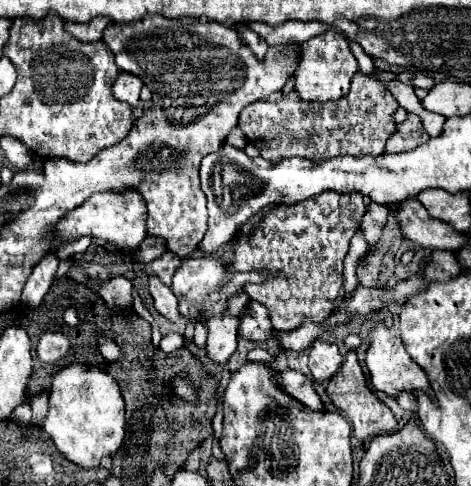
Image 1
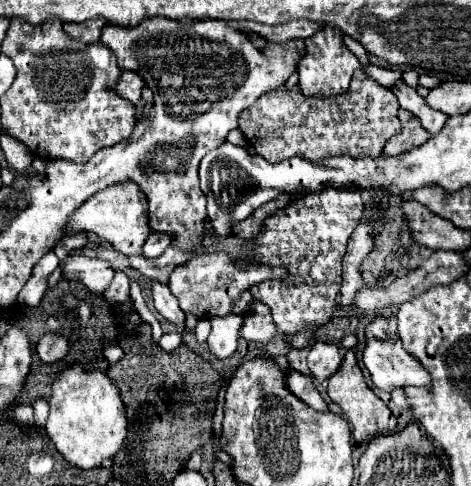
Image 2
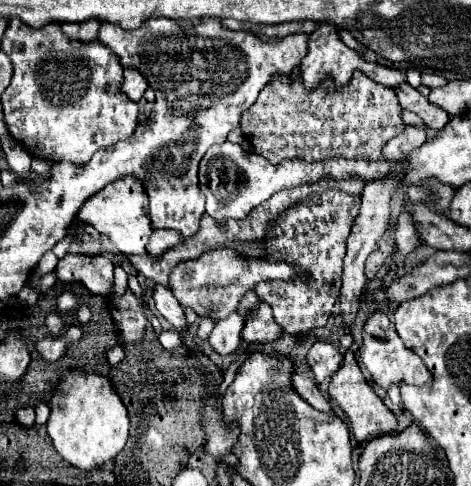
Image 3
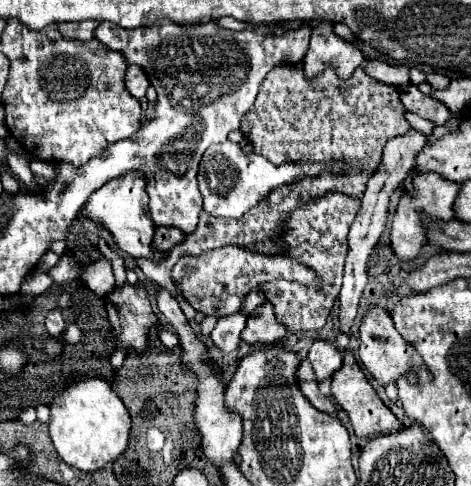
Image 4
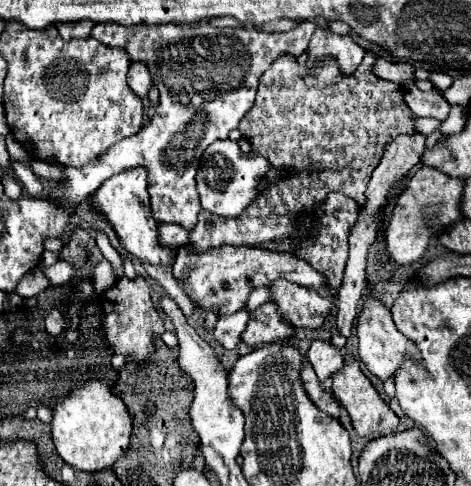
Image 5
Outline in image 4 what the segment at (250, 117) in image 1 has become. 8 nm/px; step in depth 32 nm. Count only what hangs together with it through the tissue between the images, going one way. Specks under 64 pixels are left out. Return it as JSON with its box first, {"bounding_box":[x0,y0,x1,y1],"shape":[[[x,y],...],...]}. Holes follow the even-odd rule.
{"bounding_box":[240,66,408,166],"shape":[[[276,66],[268,72],[254,106],[242,116],[240,130],[254,152],[272,164],[290,162],[332,162],[344,160],[352,166],[376,166],[382,160],[384,144],[408,132],[404,106],[394,86],[372,80],[356,68],[348,80],[338,80],[332,68],[308,84],[302,66]]]}

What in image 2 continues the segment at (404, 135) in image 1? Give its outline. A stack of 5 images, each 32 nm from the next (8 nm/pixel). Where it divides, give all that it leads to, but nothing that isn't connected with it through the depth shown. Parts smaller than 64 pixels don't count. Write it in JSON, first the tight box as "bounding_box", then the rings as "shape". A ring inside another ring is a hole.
{"bounding_box":[384,118,430,156],"shape":[[[418,118],[410,120],[410,122],[404,122],[400,132],[386,142],[384,156],[398,156],[402,152],[408,152],[408,150],[424,144],[428,138],[430,138],[430,134],[422,128]]]}

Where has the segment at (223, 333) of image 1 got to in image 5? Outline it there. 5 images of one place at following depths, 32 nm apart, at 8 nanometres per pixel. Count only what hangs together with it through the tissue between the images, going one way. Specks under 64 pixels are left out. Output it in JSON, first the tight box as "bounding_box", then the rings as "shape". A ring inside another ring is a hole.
{"bounding_box":[212,310,248,350],"shape":[[[240,310],[236,314],[230,314],[230,316],[220,316],[218,322],[216,322],[216,328],[212,332],[214,340],[224,348],[224,350],[234,350],[240,342],[240,334],[244,332],[246,328],[246,322],[248,322],[248,312],[246,310]]]}

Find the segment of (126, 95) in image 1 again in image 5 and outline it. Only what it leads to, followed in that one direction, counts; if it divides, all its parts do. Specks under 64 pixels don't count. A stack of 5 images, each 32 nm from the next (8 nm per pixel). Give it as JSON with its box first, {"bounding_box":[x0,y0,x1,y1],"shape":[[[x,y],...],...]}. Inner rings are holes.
{"bounding_box":[128,62,152,98],"shape":[[[142,62],[130,64],[130,70],[128,70],[128,86],[140,98],[144,98],[148,94],[150,86],[152,86],[152,80],[150,80],[150,72],[148,72],[148,66],[146,64],[142,64]]]}

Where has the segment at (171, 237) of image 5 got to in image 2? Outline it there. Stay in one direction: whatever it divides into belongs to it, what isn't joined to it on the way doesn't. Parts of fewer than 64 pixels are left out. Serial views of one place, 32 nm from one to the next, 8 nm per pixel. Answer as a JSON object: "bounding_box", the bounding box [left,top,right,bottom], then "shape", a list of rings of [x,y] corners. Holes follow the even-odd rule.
{"bounding_box":[144,234,170,258],"shape":[[[150,234],[148,240],[144,242],[144,258],[158,258],[168,246],[170,246],[170,236],[164,234]]]}

